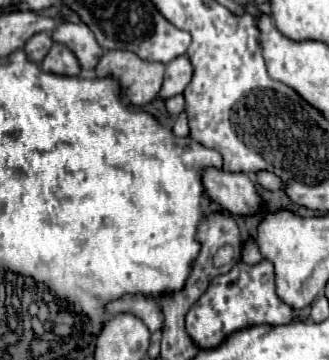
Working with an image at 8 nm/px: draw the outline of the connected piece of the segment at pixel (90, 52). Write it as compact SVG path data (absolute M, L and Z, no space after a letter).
M63 23L55 33L53 39L57 43L67 45L79 59L81 67L87 71L93 71L103 55L101 45L97 43L93 31L87 25L75 25L75 23Z

